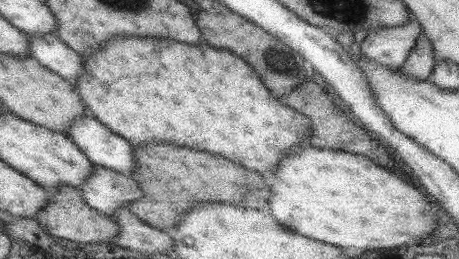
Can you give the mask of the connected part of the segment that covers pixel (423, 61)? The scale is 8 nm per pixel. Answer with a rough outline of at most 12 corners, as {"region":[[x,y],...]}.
{"region":[[422,32],[401,69],[427,81],[435,65],[433,46]]}

